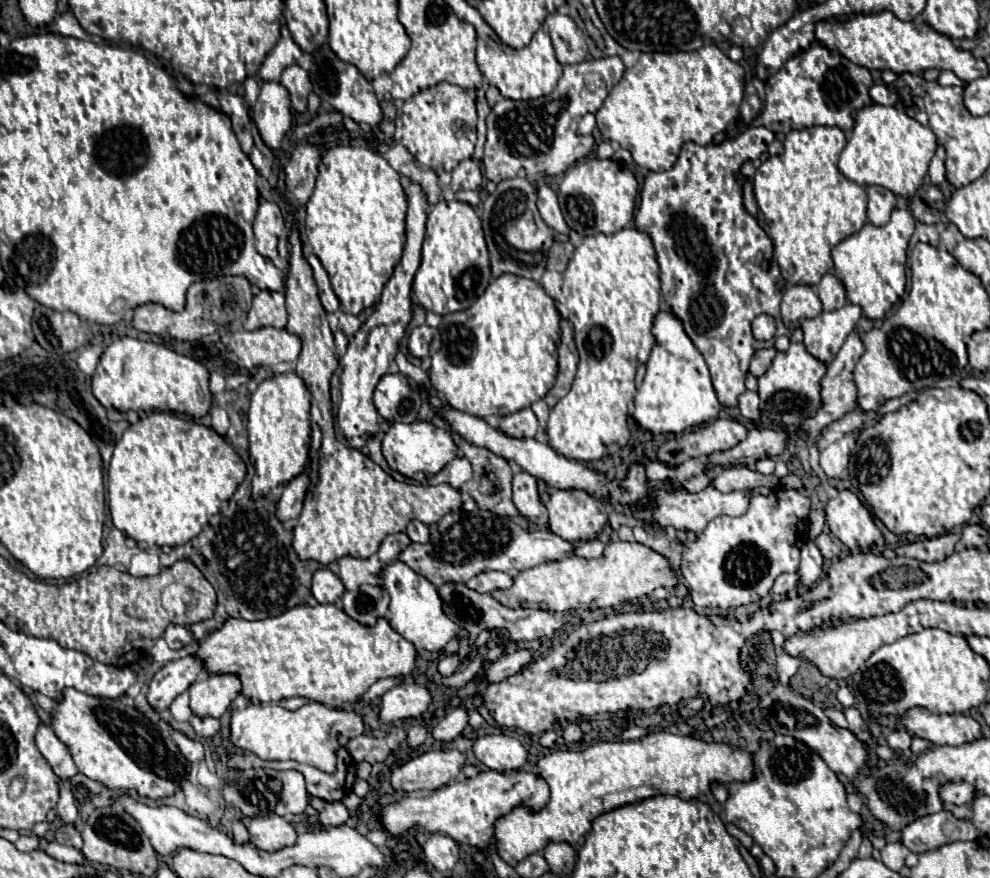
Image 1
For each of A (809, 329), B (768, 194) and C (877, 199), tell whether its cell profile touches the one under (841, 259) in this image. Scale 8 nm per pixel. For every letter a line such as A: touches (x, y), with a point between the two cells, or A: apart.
A: touches (857, 305)
B: touches (841, 241)
C: touches (885, 222)

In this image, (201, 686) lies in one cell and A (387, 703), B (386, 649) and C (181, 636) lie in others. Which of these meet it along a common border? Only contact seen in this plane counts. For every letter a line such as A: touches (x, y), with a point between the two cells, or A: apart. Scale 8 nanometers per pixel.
A: apart
B: touches (231, 673)
C: apart

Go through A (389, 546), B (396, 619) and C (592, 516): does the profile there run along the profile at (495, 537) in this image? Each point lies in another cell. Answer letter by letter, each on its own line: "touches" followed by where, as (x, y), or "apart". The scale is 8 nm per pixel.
A: touches (402, 551)
B: touches (418, 572)
C: touches (562, 537)

